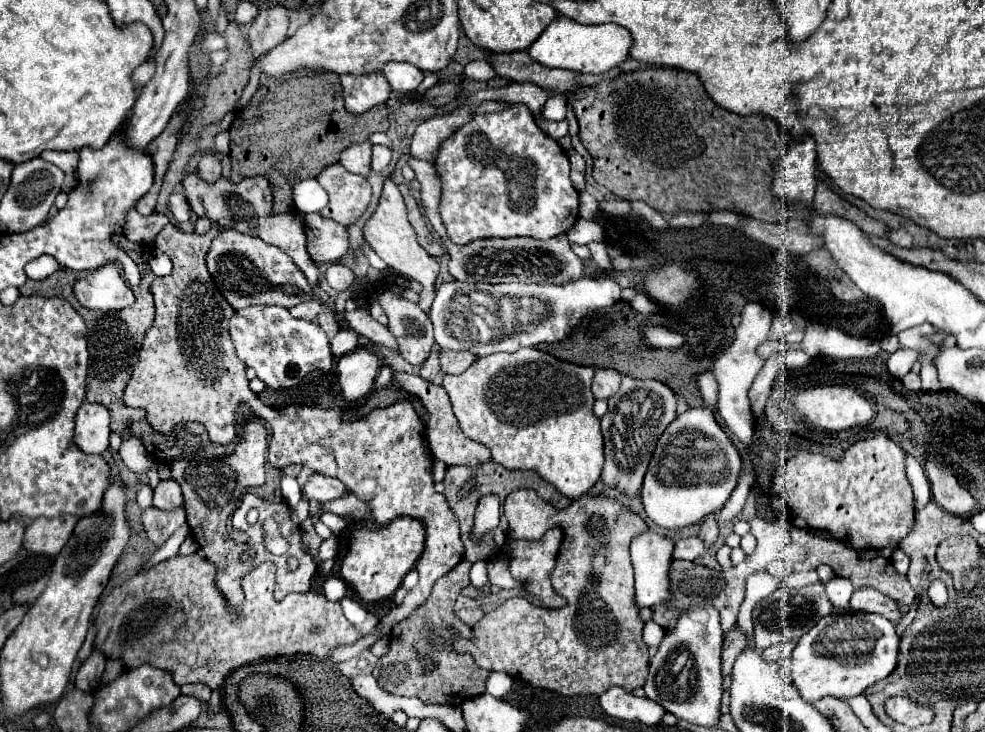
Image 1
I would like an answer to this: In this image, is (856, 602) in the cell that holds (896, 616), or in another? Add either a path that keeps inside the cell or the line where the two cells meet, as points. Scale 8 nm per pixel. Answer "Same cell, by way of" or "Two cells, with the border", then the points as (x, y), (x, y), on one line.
Same cell, by way of (892, 615), (886, 612)

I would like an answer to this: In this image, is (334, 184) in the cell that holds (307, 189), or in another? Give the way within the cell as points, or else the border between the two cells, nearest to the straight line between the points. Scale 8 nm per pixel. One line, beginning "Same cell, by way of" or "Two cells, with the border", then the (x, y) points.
Two cells, with the border (317, 179), (317, 182), (321, 184), (328, 194), (328, 204), (320, 213)

